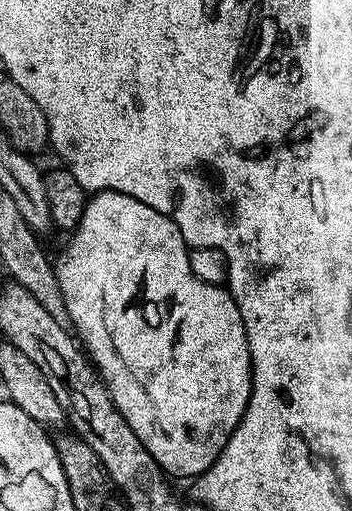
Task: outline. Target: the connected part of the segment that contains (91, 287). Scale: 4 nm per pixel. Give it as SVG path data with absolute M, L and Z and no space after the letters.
M112 189L98 190L88 196L87 206L79 220L79 226L70 234L71 242L63 253L63 262L58 262L55 275L59 290L63 296L65 317L70 328L77 334L82 348L93 362L98 374L107 386L107 394L115 409L133 427L133 435L141 439L145 451L153 455L153 459L163 469L168 478L188 477L194 479L207 470L221 455L231 432L239 426L245 407L251 398L251 356L249 355L249 339L245 331L245 323L241 319L241 311L237 311L237 303L223 285L201 283L197 275L189 267L191 254L189 246L179 233L177 223L161 211L153 211L141 199L133 199L133 195L118 193Z

